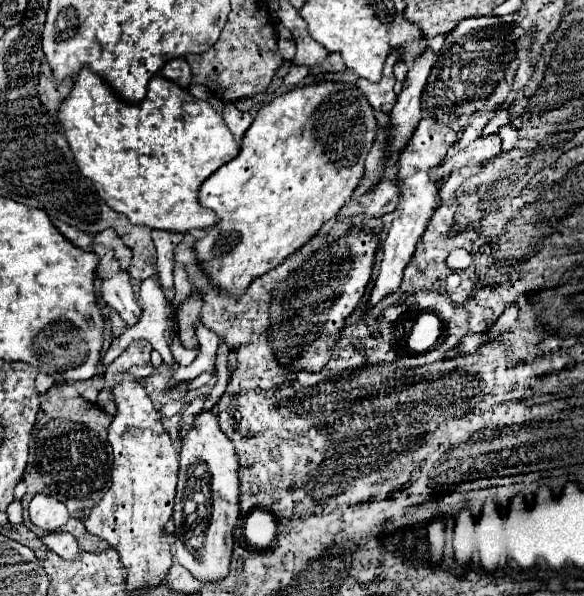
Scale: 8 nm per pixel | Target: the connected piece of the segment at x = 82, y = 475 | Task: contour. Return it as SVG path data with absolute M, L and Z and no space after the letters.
M70 381L56 383L46 393L40 395L40 411L30 435L30 457L24 469L24 481L28 485L28 491L22 499L22 507L24 507L24 525L28 529L34 527L28 519L28 503L34 495L44 493L66 503L72 517L62 531L72 533L80 549L102 551L106 547L106 541L86 531L84 519L78 519L76 513L88 513L108 489L112 447L106 435L110 423L112 415L108 415L100 405L84 401L80 397L78 387L72 385Z

